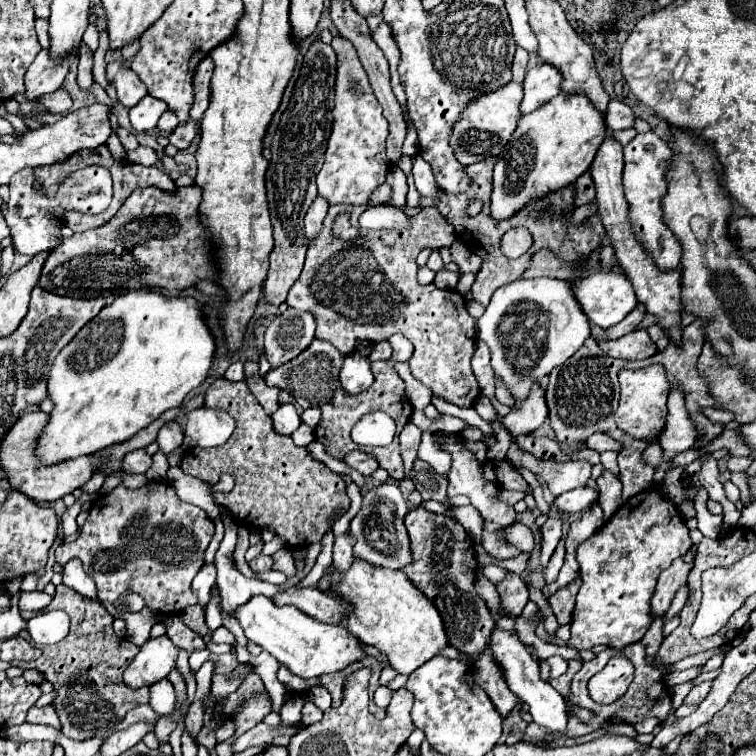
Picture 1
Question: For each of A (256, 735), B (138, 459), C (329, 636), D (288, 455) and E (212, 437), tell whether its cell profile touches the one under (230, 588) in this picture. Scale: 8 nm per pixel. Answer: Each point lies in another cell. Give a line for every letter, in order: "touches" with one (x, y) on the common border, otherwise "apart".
A: apart
B: apart
C: touches (249, 601)
D: touches (234, 515)
E: apart

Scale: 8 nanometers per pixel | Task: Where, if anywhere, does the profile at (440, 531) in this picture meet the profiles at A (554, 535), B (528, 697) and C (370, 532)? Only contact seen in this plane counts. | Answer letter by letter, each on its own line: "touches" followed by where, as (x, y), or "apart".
A: apart
B: touches (489, 634)
C: touches (409, 539)

